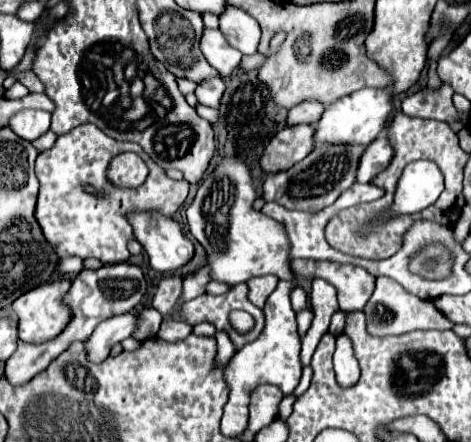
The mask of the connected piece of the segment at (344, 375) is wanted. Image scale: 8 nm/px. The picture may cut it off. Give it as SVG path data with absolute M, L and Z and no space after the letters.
M339 335L337 337L337 349L335 349L335 373L337 381L343 387L351 387L357 383L357 359L353 355L353 345L349 337Z

